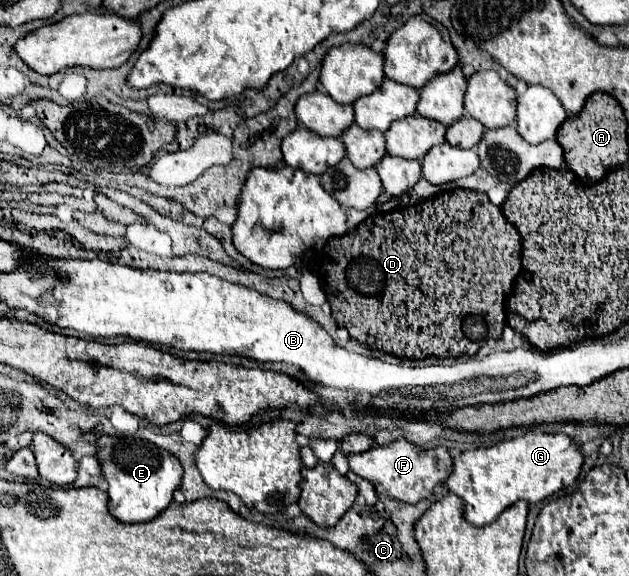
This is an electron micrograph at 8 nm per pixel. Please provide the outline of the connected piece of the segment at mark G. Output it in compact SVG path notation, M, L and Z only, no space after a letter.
M526 433L500 441L492 447L478 447L454 459L454 473L446 479L450 493L464 499L466 519L474 525L492 523L504 509L524 499L538 503L556 491L572 485L580 475L584 455L580 445L564 433Z

